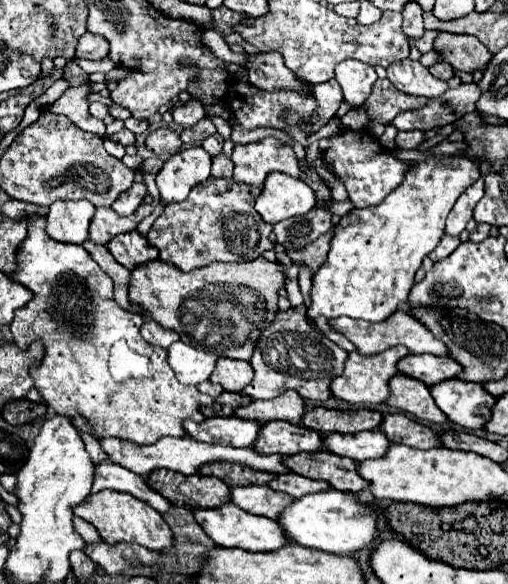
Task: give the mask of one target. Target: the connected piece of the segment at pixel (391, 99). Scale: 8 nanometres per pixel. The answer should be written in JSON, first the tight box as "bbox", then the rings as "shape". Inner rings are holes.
{"bbox":[364,79,428,125],"shape":[[[378,79],[374,93],[372,93],[372,97],[368,97],[364,107],[368,109],[370,119],[388,125],[400,111],[420,109],[426,105],[426,101],[428,99],[424,99],[424,97],[404,95],[402,91],[396,91],[396,87],[392,87],[390,79]]]}

